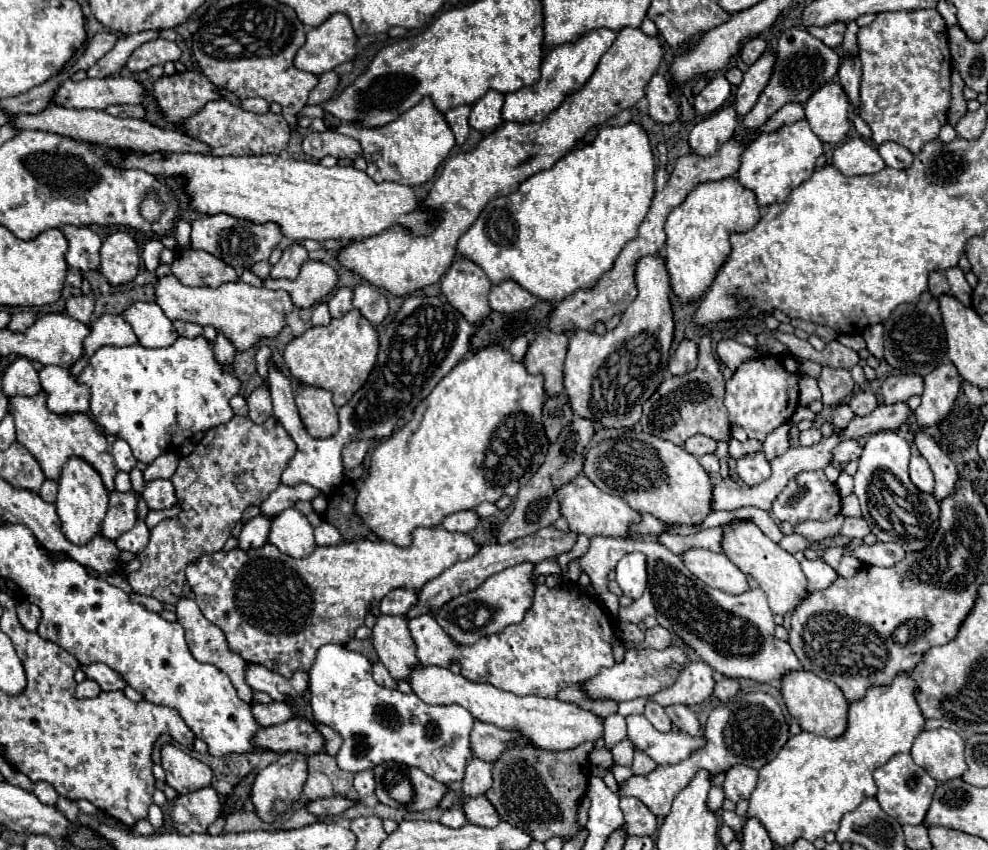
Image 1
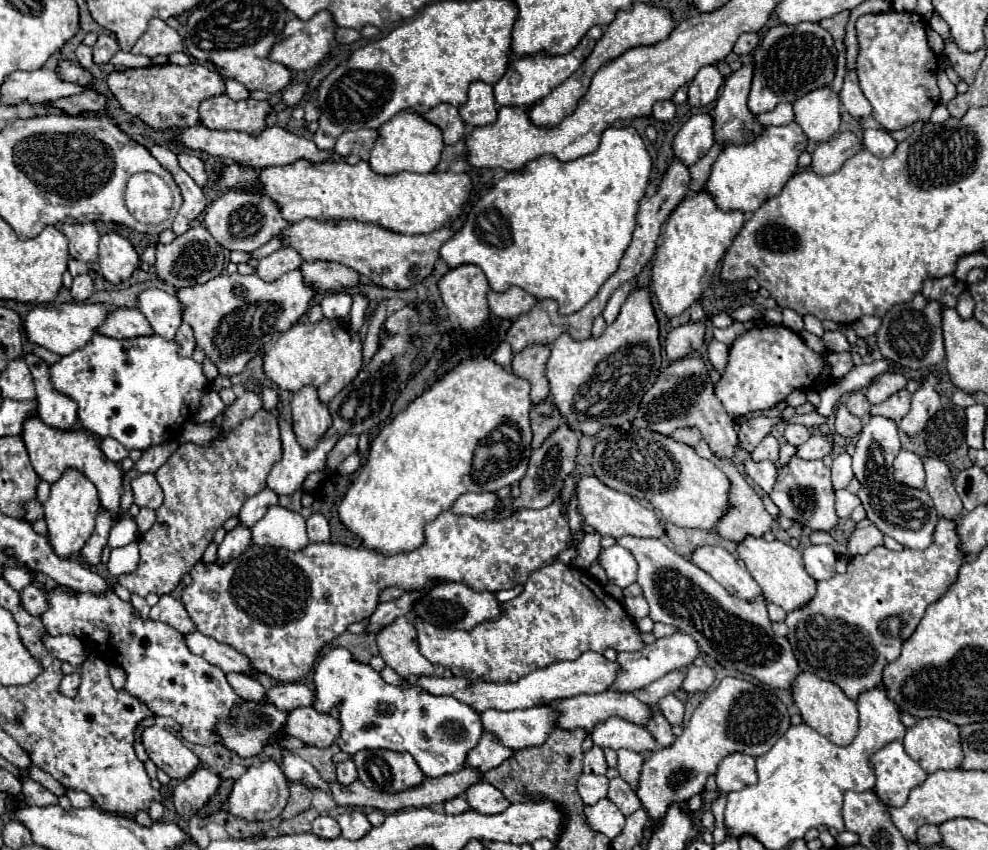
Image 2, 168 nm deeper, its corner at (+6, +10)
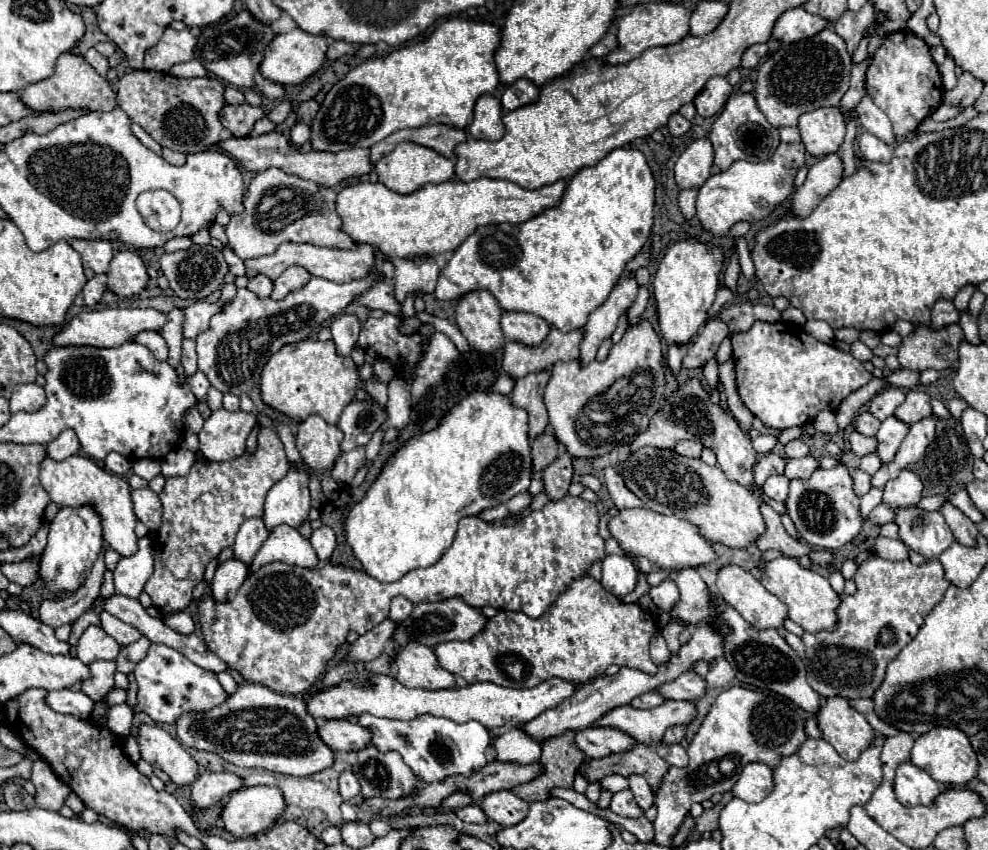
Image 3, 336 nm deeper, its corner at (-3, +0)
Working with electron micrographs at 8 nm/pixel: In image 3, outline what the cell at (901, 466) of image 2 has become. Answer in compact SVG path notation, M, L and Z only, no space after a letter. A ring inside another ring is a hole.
M905 468L901 474L893 480L889 480L883 488L883 502L891 508L905 508L905 506L915 506L923 498L923 482L921 478Z

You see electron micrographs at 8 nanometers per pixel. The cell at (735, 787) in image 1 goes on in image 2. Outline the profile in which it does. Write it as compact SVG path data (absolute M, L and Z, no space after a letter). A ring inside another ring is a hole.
M730 754L720 762L716 784L722 792L742 790L744 786L756 784L756 762L748 754Z

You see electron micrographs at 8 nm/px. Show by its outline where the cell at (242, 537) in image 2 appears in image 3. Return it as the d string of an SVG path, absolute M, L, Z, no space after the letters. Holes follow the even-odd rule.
M229 558L227 562L223 562L211 580L213 598L221 602L231 600L239 590L239 586L243 584L243 580L247 578L247 570L249 566L237 558Z

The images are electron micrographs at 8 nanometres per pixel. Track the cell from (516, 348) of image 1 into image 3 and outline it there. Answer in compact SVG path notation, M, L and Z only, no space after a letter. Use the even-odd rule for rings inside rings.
M503 374L497 378L497 382L493 384L493 390L499 392L499 394L505 394L509 396L513 392L513 386L515 386L515 380L509 376L509 374Z

